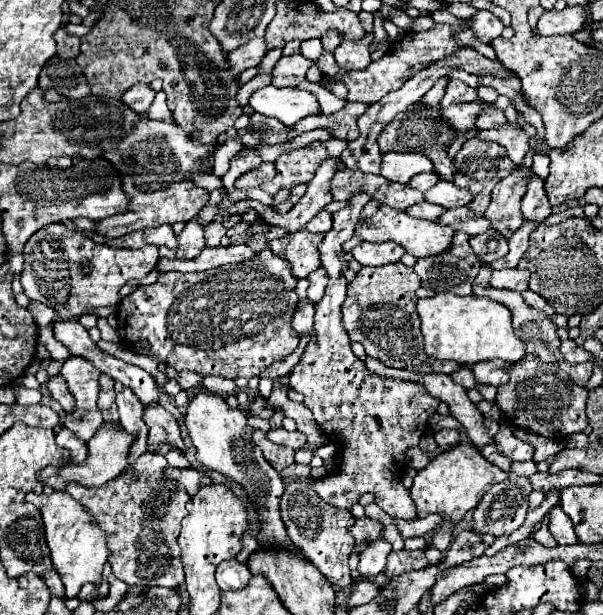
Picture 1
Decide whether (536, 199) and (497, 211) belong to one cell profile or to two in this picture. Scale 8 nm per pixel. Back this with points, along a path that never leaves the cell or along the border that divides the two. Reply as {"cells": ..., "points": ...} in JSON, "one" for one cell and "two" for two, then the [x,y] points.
{"cells":"two","points":[[524,220],[521,211],[522,198],[524,197],[524,194],[527,192],[527,181],[530,175],[530,170]]}

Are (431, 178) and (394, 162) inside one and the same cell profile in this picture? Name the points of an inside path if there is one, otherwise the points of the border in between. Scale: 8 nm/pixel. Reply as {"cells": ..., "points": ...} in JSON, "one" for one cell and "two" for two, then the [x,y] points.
{"cells":"two","points":[[408,183],[415,175],[417,175],[417,173],[435,171]]}

